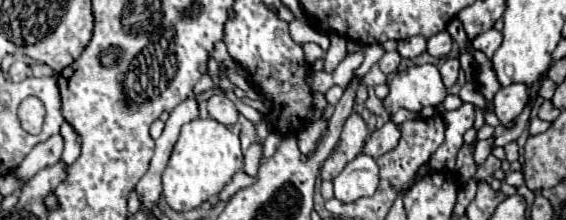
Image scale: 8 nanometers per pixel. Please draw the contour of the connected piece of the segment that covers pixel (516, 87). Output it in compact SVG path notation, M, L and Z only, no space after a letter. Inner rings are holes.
M512 83L508 87L500 87L494 95L496 115L502 125L516 119L528 101L528 87L524 83Z

